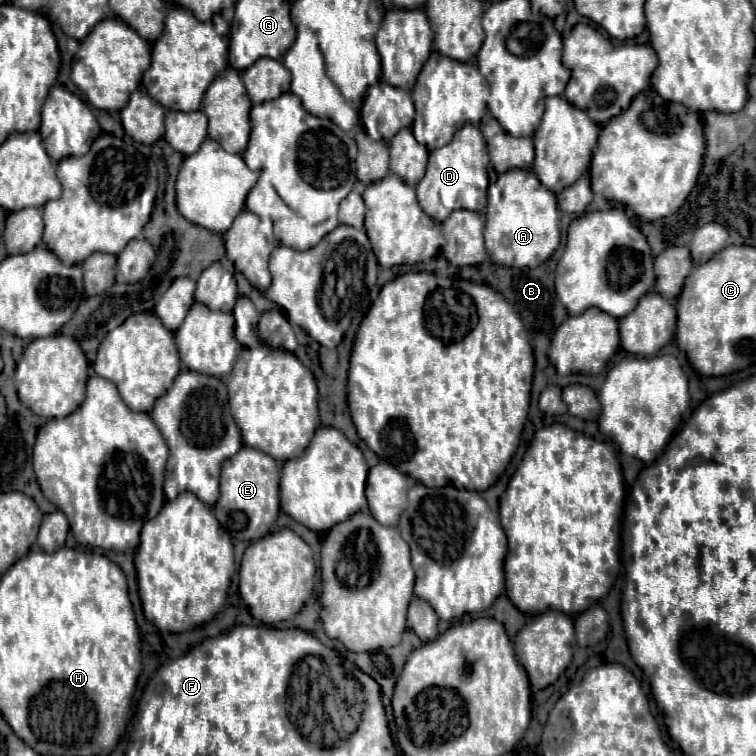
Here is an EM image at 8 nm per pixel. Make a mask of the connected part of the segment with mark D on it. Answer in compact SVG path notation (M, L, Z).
M466 123L464 127L460 127L452 141L440 149L430 151L430 161L426 167L426 175L424 179L416 185L416 195L418 195L418 203L422 207L422 211L432 217L434 221L444 221L454 209L468 209L468 211L484 211L486 209L486 189L489 186L488 173L488 151L486 151L486 141L480 133L480 129L472 123Z

